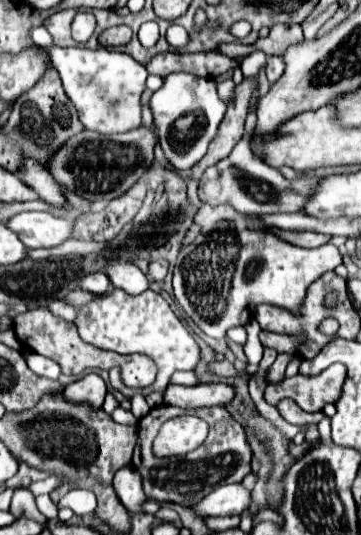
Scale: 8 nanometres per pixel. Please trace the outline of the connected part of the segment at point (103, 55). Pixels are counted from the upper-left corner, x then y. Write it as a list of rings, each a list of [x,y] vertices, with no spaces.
[[[56,47],[56,49],[58,51],[54,51],[54,53],[50,49],[52,65],[60,73],[64,91],[70,97],[70,101],[74,103],[74,107],[78,111],[78,117],[80,117],[80,121],[86,129],[102,133],[102,135],[114,135],[114,133],[132,131],[132,129],[142,125],[140,97],[146,89],[146,77],[148,77],[148,71],[146,71],[144,65],[140,65],[138,61],[134,61],[130,55],[126,55],[122,51],[114,51],[114,49],[106,49],[106,47],[100,47],[100,49],[94,49],[94,51],[80,49],[80,47],[70,47],[68,51],[64,51],[66,57],[64,57],[64,53],[60,57],[60,47]]]

